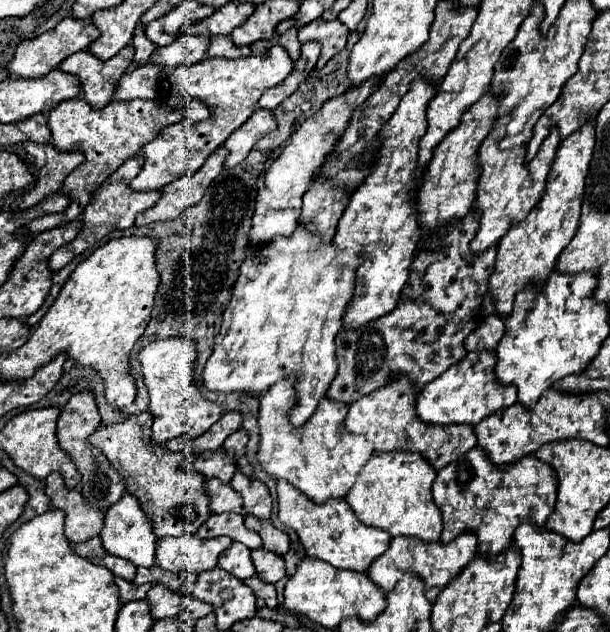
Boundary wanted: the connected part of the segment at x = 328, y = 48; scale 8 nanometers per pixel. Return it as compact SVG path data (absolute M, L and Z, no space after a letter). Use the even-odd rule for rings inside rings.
M319 18L319 20L313 20L307 26L299 28L299 42L301 44L313 42L313 40L321 44L321 56L317 60L315 70L321 70L329 58L333 58L337 52L341 52L345 48L347 36L349 36L349 30L339 20L325 22Z

